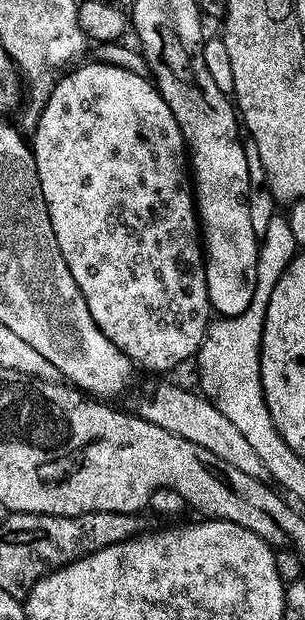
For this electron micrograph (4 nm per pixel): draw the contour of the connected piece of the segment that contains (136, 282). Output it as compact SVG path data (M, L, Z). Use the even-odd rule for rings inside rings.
M87 62L80 63L80 68L72 67L66 74L56 79L51 89L47 105L33 133L33 151L37 178L41 182L41 194L45 194L45 202L49 210L49 218L53 222L53 234L57 238L57 246L61 246L61 254L69 266L69 274L73 274L73 282L81 290L85 298L85 306L89 306L89 314L93 322L109 338L109 342L126 354L132 365L148 368L151 372L167 372L187 359L194 357L213 320L213 311L206 288L206 266L204 264L204 245L201 243L199 218L195 211L193 184L189 179L189 156L185 151L183 135L177 126L177 118L173 118L173 110L161 98L159 89L148 78L123 70L120 66Z

